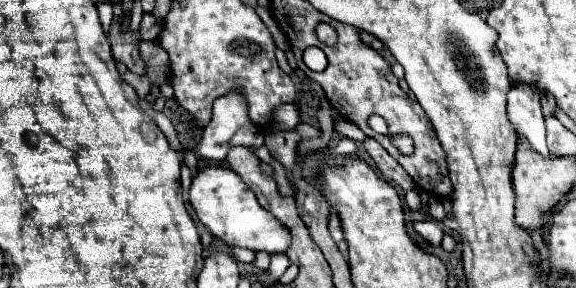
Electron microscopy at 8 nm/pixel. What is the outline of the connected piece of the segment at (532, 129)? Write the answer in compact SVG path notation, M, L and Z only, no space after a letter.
M523 82L513 84L507 94L507 114L517 138L527 140L541 156L549 156L539 96L535 88Z

